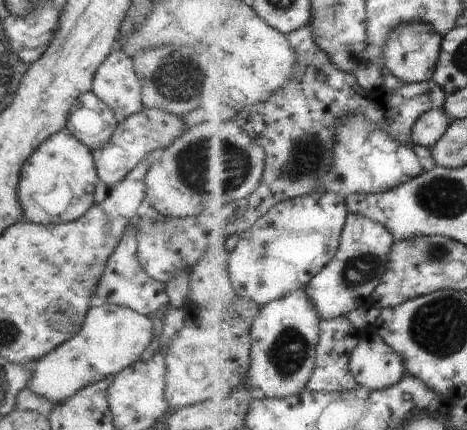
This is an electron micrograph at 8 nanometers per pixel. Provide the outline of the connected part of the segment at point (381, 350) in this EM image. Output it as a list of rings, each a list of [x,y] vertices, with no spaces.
[[[365,331],[362,333],[361,343],[353,352],[351,371],[362,386],[371,388],[372,391],[390,388],[408,374],[404,359],[393,346],[388,344],[386,339],[370,338]]]

